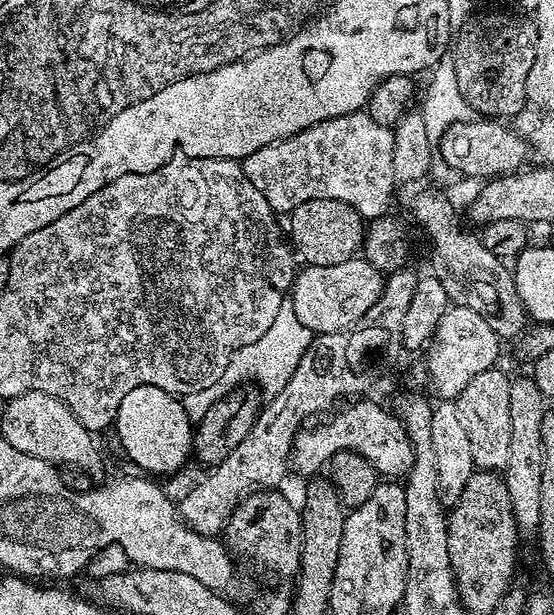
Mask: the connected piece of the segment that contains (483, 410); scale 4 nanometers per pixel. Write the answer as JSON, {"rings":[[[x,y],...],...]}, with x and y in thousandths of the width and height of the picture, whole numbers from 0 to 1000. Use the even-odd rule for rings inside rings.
{"rings":[[[903,600],[865,607],[821,650],[829,673],[843,696],[843,712],[850,722],[856,761],[872,766],[910,767],[922,725],[922,616]]]}

